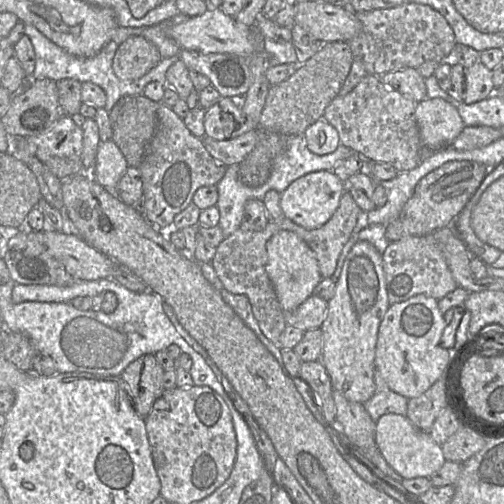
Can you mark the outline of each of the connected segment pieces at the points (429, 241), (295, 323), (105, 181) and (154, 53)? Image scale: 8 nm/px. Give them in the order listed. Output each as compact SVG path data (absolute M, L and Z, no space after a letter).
M432 233L424 236L404 237L390 242L382 258L390 306L421 294L439 301L458 288L442 251L436 246Z
M312 295L294 311L284 312L284 318L287 326L292 326L305 332L319 329L326 318L327 310L328 301Z
M113 140L103 141L98 146L91 176L102 187L116 193L117 184L127 168L127 160Z
M142 36L123 41L113 58L113 70L121 80L137 80L154 68L162 57L157 47Z

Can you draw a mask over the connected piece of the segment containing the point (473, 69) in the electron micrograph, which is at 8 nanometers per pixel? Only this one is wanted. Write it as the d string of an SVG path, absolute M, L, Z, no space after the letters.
M478 61L465 70L463 103L473 104L495 93L492 70Z

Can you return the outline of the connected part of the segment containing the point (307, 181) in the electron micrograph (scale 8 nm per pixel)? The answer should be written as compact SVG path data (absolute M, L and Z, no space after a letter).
M332 170L315 171L293 181L281 193L280 206L286 218L305 229L316 229L332 217L345 191L345 184Z

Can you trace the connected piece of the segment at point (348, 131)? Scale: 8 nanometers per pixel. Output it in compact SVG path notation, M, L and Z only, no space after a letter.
M365 75L346 95L337 95L326 107L323 117L338 131L341 144L374 163L389 163L398 172L416 168L434 152L421 142L415 118L418 102L390 89L380 76Z

